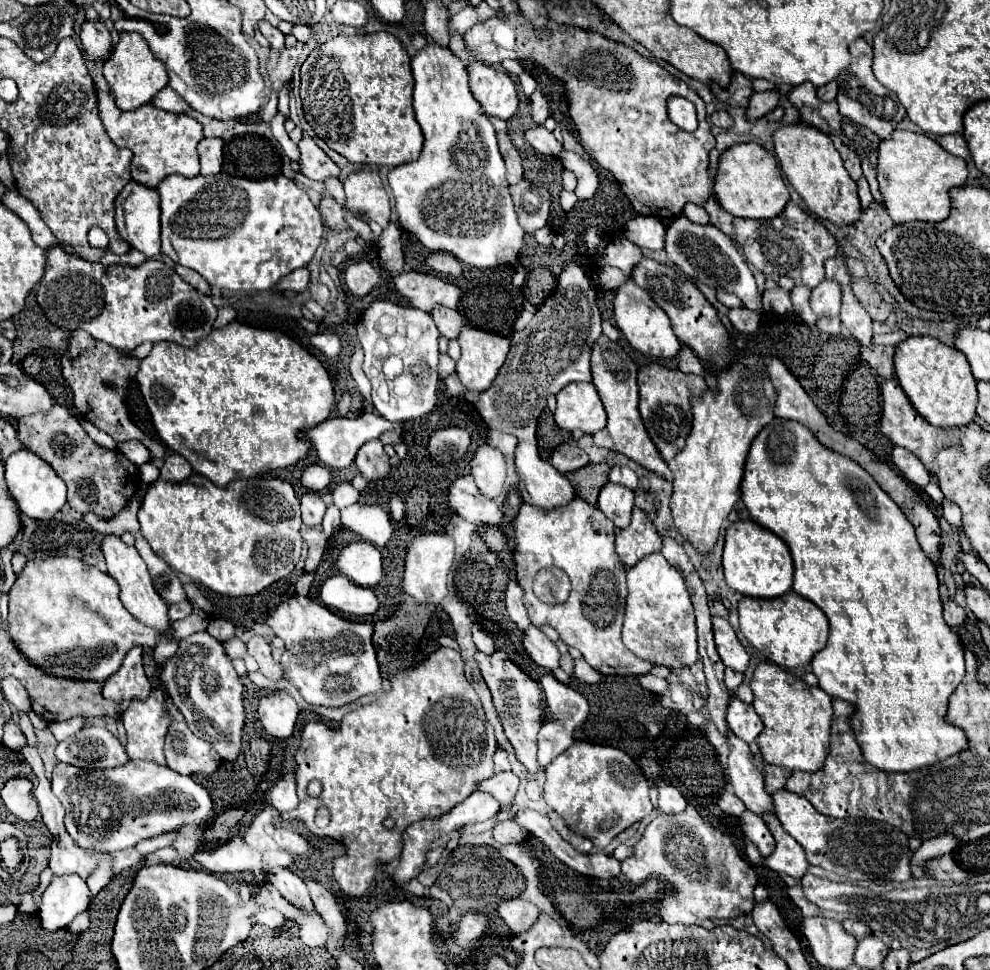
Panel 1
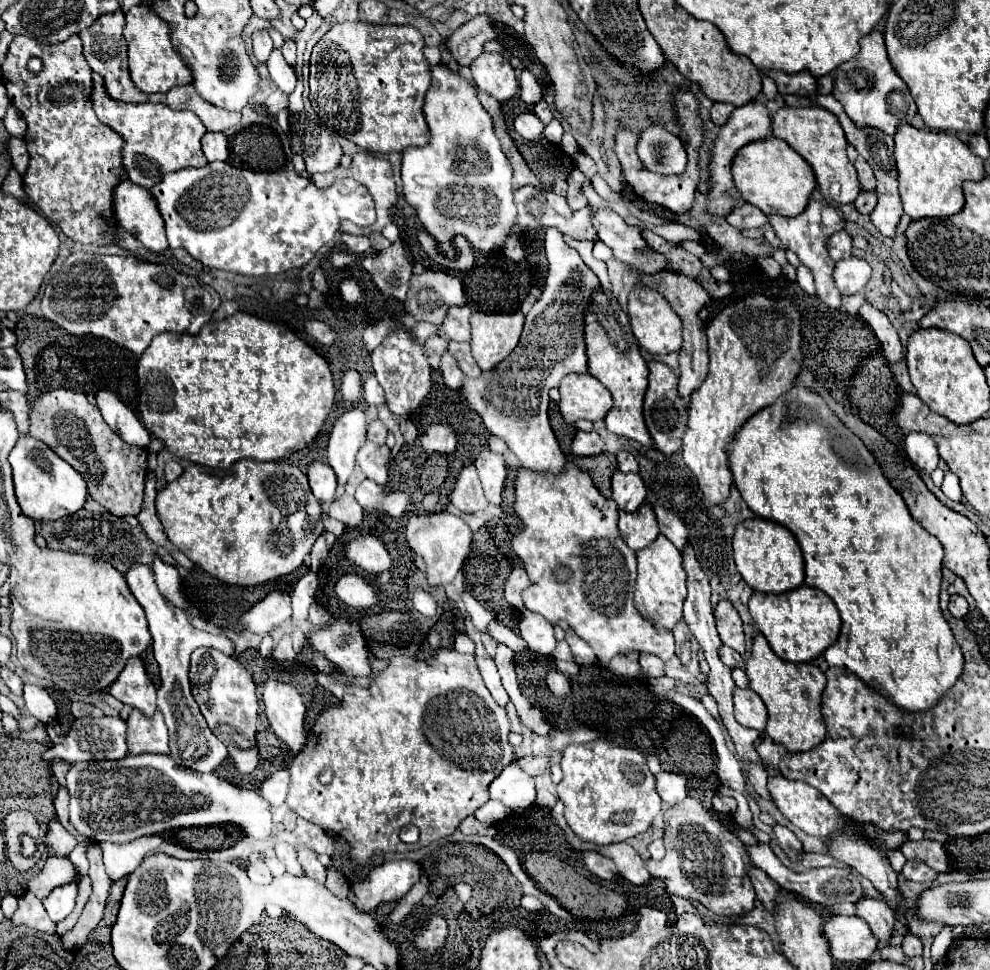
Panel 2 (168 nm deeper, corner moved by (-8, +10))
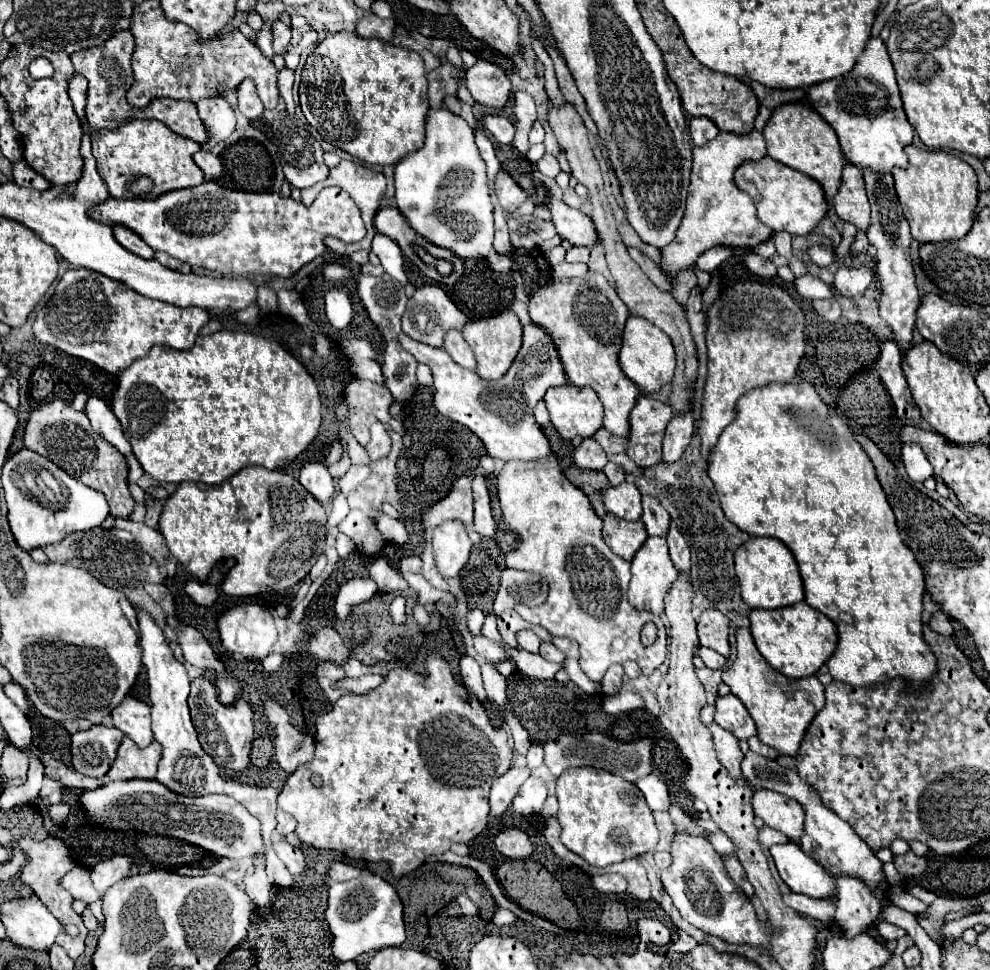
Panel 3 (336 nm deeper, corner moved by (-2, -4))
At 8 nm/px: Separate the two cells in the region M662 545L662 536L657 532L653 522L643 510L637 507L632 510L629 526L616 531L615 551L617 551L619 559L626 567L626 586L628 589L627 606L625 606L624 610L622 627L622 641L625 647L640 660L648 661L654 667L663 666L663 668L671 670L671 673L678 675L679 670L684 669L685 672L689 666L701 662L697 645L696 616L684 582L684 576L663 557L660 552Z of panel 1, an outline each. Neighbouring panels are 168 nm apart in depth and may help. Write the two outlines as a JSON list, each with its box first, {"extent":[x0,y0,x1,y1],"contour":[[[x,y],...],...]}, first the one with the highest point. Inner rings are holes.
[{"extent":[615,507,662,569],"contour":[[[637,507],[632,510],[629,526],[616,531],[615,551],[626,569],[635,566],[645,556],[659,552],[662,545],[662,536],[657,532],[653,522]]]},{"extent":[622,551,701,675],"contour":[[[660,551],[645,556],[635,566],[626,569],[626,586],[628,596],[622,627],[622,641],[625,647],[640,660],[648,661],[654,667],[663,666],[675,675],[679,674],[679,670],[684,669],[685,672],[689,666],[701,662],[697,645],[696,616],[684,582],[684,576],[667,562]]]}]

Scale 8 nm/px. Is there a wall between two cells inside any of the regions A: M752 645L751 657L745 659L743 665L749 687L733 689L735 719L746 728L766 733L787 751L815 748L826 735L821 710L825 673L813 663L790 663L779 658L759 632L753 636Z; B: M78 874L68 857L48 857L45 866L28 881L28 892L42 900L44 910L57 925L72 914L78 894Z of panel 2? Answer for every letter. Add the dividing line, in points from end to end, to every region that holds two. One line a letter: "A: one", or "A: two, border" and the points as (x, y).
A: two, border (747, 687), (750, 687), (758, 695), (765, 706), (767, 718), (764, 732)
B: two, border (76, 882), (58, 885), (42, 900)

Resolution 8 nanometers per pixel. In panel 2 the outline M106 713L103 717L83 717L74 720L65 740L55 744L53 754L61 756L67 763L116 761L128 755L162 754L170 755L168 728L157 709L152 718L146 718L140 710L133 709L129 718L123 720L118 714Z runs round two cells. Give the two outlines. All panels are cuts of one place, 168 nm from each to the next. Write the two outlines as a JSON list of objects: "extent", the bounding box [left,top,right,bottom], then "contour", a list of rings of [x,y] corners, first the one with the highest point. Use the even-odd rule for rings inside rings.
[{"extent":[126,709,170,755],"contour":[[[133,709],[126,725],[128,755],[170,755],[168,728],[159,709],[152,718],[146,718],[140,710]]]},{"extent":[53,713,128,763],"contour":[[[106,713],[103,717],[83,717],[74,720],[70,731],[65,735],[65,740],[60,744],[55,744],[53,754],[61,756],[67,763],[94,762],[94,761],[116,761],[128,756],[126,743],[126,720],[118,714]]]}]

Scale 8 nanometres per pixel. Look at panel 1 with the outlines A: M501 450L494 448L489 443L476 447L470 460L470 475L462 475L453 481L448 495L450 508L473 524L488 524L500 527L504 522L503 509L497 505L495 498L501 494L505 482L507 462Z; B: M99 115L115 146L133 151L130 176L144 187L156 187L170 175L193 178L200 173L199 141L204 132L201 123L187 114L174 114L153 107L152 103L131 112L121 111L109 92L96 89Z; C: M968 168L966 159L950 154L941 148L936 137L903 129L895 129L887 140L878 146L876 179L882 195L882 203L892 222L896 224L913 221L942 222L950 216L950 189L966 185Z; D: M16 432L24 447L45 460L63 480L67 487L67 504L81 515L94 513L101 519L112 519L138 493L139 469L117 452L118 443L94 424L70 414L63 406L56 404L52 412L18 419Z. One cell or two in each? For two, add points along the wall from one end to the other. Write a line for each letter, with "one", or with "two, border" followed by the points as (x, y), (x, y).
A: two, border (470, 475), (478, 489), (487, 497), (493, 499)
B: one
C: one
D: two, border (79, 417), (80, 424), (94, 441), (116, 452)

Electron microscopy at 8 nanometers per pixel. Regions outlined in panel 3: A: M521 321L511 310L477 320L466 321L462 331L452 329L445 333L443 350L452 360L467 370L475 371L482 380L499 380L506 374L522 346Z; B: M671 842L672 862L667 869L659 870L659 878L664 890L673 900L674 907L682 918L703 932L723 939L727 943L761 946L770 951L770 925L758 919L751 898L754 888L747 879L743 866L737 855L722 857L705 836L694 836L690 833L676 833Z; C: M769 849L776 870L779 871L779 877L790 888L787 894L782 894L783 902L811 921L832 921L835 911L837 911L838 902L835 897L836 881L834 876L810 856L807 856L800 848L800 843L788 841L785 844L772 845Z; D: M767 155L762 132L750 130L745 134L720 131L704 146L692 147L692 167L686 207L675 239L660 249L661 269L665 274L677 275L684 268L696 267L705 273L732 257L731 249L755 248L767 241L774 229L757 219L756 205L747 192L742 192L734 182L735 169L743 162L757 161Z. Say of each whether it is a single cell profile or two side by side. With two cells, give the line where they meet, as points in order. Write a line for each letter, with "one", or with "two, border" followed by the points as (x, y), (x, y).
A: two, border (462, 331), (462, 337), (473, 353), (475, 370)
B: two, border (723, 857), (722, 862), (726, 872), (750, 899)
C: two, border (790, 891), (805, 893), (813, 898), (834, 896)
D: two, border (729, 248), (727, 246), (714, 245), (707, 249), (695, 261), (694, 265)

